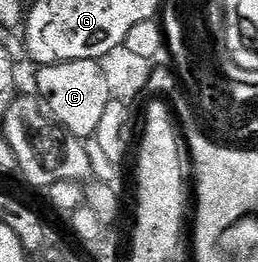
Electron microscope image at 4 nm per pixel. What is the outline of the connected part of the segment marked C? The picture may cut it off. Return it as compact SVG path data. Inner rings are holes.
M97 59L68 61L42 65L37 70L36 95L44 104L49 118L55 124L71 131L80 140L89 140L89 135L90 138L97 136L100 120L104 118L104 109L108 109L111 100L101 62Z

